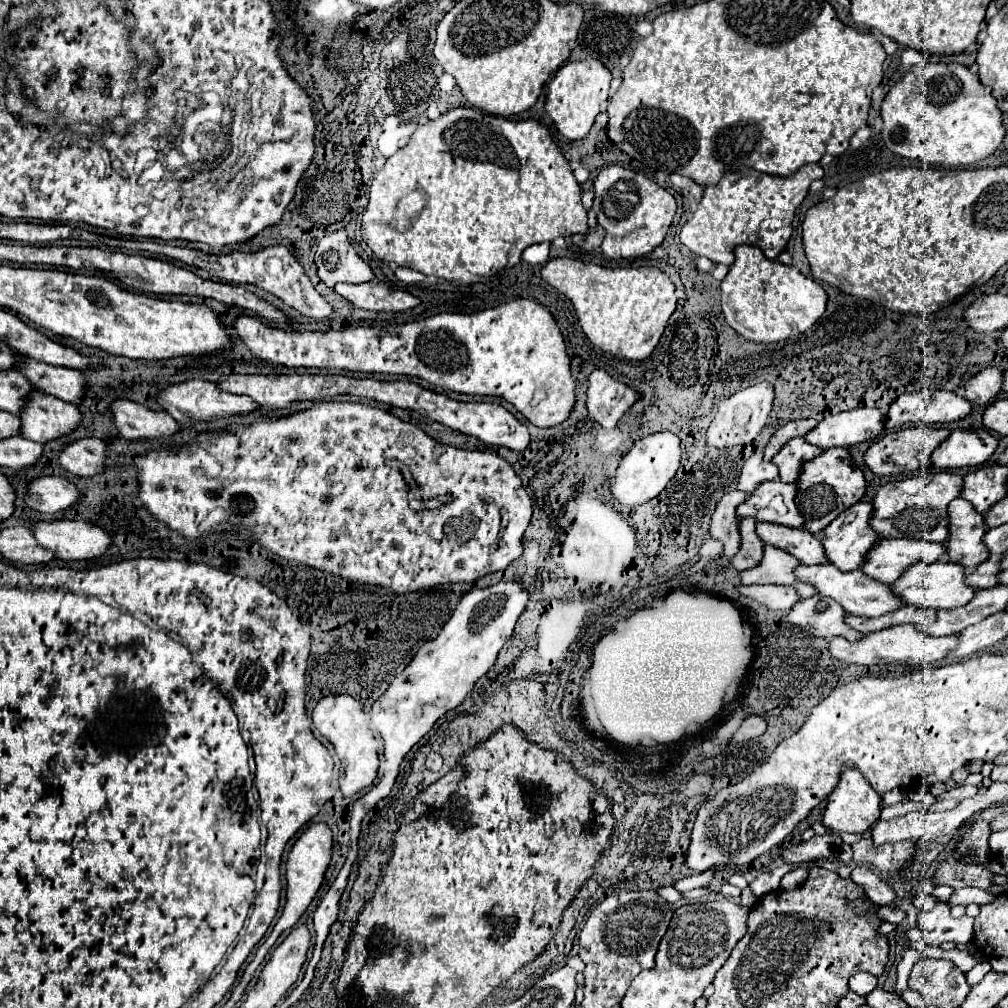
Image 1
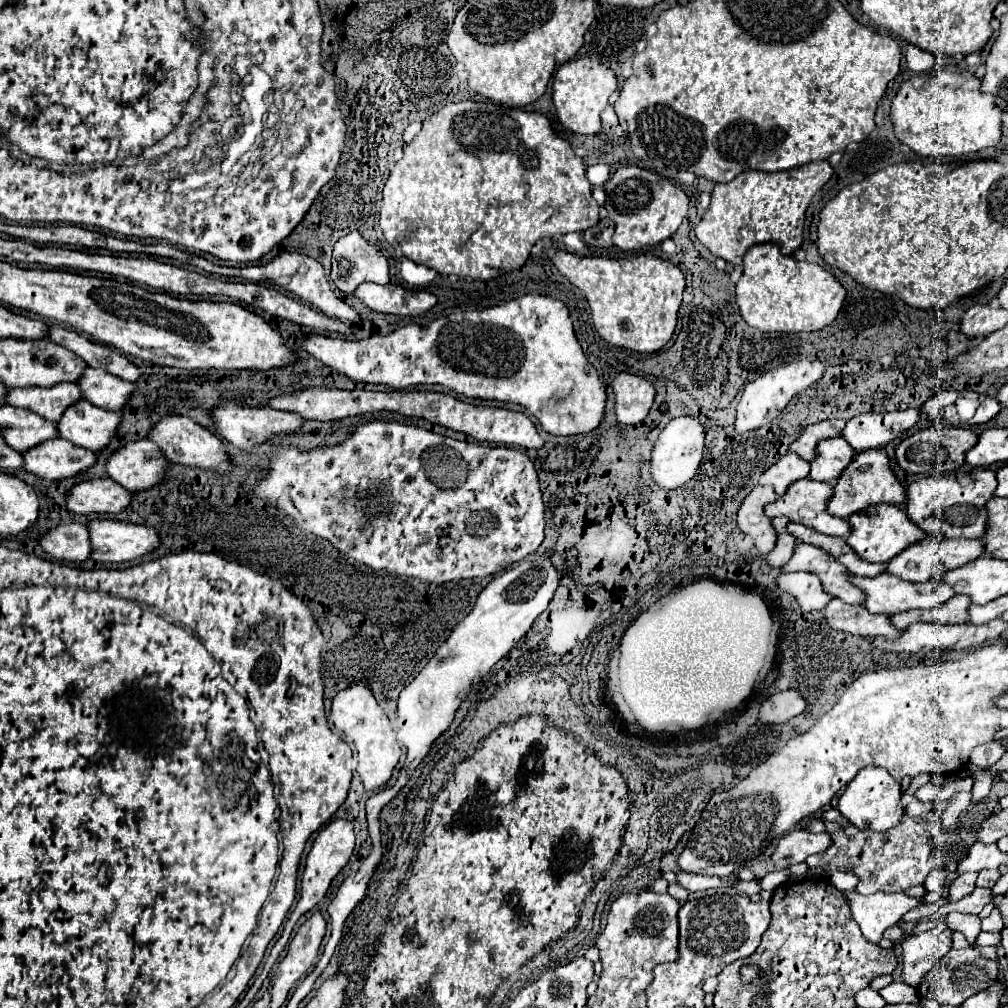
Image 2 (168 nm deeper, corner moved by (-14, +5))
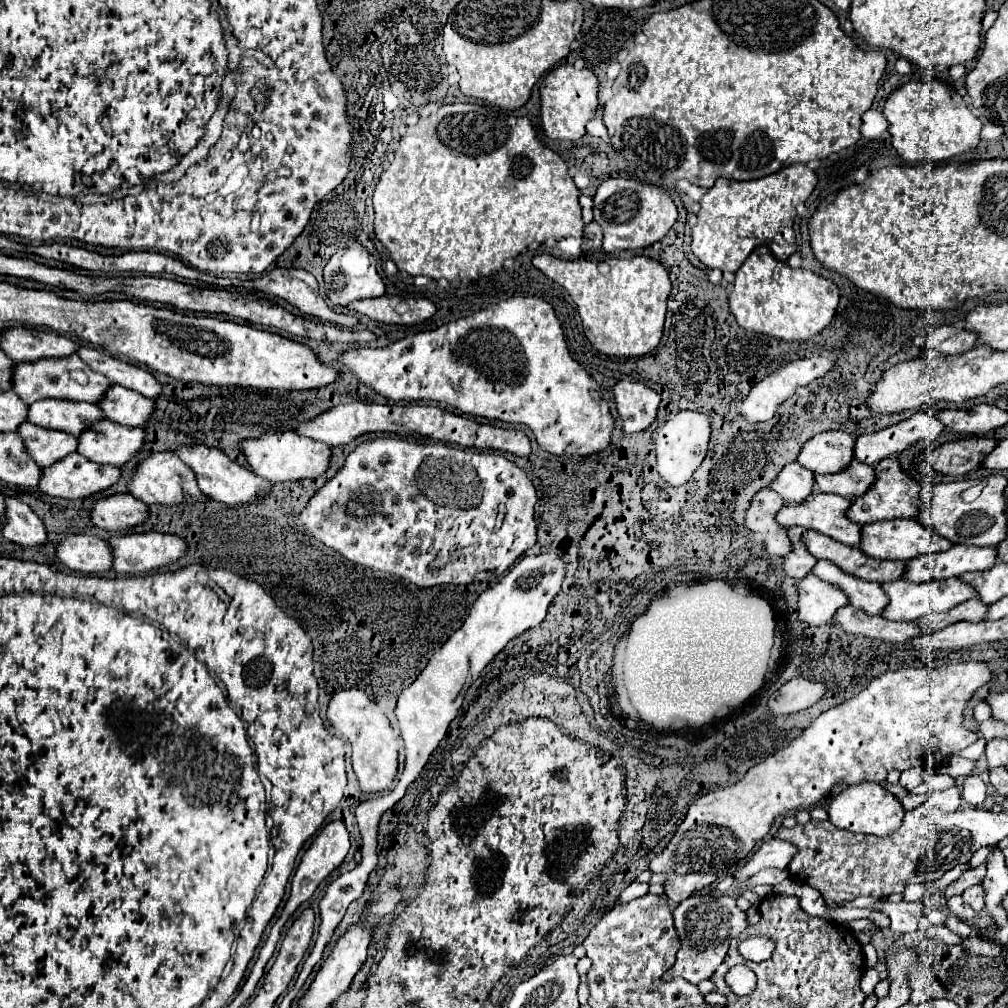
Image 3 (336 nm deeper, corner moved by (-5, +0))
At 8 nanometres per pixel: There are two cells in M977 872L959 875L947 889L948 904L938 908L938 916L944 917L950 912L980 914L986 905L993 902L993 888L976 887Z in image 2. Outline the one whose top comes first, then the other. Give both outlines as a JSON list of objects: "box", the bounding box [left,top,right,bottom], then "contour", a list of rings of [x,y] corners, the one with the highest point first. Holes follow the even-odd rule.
[{"box":[947,872,977,902],"contour":[[[977,872],[959,875],[947,889],[947,899],[949,902],[958,902],[963,900],[968,894],[972,893],[974,888],[977,888],[977,876]]]},{"box":[938,888,993,917],"contour":[[[974,888],[963,900],[958,902],[948,902],[948,904],[938,908],[938,916],[944,917],[950,912],[960,912],[965,914],[980,914],[986,905],[993,902],[993,888]]]}]

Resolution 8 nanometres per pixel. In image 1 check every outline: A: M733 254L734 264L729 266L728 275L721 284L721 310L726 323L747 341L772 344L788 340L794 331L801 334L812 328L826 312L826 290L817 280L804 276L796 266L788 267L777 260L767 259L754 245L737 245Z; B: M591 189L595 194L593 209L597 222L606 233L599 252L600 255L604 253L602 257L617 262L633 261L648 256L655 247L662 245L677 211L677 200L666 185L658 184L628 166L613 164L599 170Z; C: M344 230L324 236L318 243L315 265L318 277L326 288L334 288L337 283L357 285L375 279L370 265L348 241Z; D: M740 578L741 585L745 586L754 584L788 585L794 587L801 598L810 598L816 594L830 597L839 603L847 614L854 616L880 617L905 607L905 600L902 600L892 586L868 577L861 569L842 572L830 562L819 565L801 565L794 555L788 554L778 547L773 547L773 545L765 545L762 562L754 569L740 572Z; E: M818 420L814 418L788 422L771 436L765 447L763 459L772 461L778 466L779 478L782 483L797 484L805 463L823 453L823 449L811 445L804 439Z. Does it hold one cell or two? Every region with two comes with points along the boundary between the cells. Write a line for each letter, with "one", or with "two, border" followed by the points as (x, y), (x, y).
A: one
B: one
C: one
D: two, border (800, 563), (794, 572), (802, 580), (813, 584), (819, 593)
E: two, border (803, 436), (792, 438), (772, 460)

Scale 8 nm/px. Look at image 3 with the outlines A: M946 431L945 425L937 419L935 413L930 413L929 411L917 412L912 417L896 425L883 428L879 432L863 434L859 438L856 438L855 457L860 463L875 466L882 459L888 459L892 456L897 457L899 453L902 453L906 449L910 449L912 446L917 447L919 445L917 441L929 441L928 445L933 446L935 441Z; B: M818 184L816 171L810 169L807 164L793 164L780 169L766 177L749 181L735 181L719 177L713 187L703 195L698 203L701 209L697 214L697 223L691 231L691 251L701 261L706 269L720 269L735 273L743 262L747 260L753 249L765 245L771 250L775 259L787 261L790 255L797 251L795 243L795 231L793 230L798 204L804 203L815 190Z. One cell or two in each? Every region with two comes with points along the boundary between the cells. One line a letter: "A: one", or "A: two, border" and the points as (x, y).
A: one
B: one

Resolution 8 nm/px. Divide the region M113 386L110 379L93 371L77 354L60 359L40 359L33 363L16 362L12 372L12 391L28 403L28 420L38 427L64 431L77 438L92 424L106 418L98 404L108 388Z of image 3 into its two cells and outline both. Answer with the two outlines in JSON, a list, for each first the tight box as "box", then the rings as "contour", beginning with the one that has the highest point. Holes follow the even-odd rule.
[{"box":[12,354,114,406],"contour":[[[77,354],[60,359],[40,359],[33,363],[16,362],[12,372],[12,391],[15,391],[24,403],[28,403],[28,406],[43,399],[99,404],[108,388],[113,386],[114,383],[110,379],[93,371]]]},{"box":[28,399,106,438],"contour":[[[43,399],[28,406],[28,420],[45,429],[64,431],[79,438],[95,422],[106,418],[98,404]]]}]

